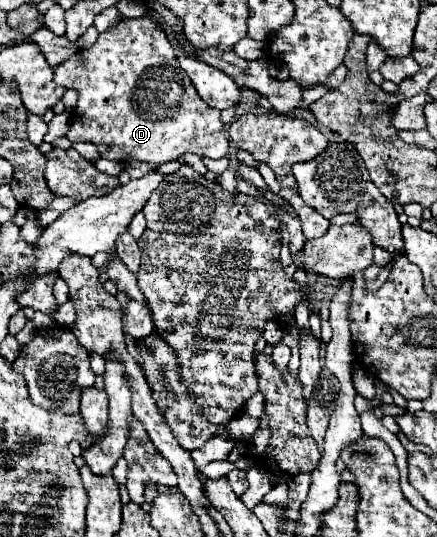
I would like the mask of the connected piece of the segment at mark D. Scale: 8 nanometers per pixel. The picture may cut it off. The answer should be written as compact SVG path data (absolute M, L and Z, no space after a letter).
M122 18L118 24L102 32L90 48L78 50L72 58L56 66L54 82L78 92L78 106L74 110L66 138L70 142L96 144L100 156L106 160L138 160L160 166L180 158L186 152L208 158L224 158L228 152L228 134L224 130L226 124L220 120L220 112L198 98L194 84L190 78L186 78L186 74L182 74L182 68L178 66L174 46L158 30L152 18Z

